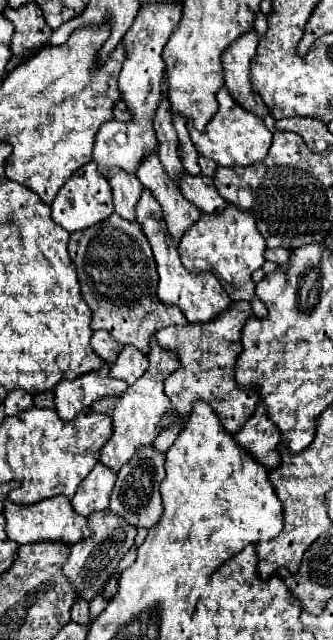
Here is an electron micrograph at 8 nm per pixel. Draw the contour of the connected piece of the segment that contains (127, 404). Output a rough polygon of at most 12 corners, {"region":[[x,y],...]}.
{"region":[[152,337],[144,377],[124,395],[96,401],[112,415],[100,463],[118,473],[158,437],[172,407],[164,379],[176,355]]}

